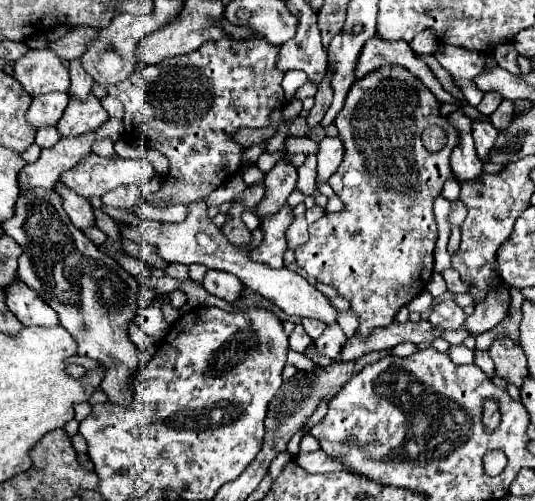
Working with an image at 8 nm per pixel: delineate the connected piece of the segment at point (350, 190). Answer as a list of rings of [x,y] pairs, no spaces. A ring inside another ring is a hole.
[[[396,64],[382,66],[356,80],[334,124],[338,126],[338,138],[344,144],[344,160],[330,176],[328,184],[344,202],[346,212],[326,214],[318,222],[310,224],[310,240],[296,250],[296,264],[308,276],[314,276],[322,284],[334,286],[340,296],[348,298],[352,310],[360,316],[358,334],[368,334],[368,330],[376,326],[388,326],[402,306],[424,292],[432,278],[432,252],[438,238],[438,224],[432,204],[452,172],[448,158],[452,146],[456,146],[456,130],[446,126],[446,118],[440,116],[440,102],[422,84],[422,80]],[[432,124],[446,130],[446,146],[438,152],[430,152],[420,138],[424,128]]]

